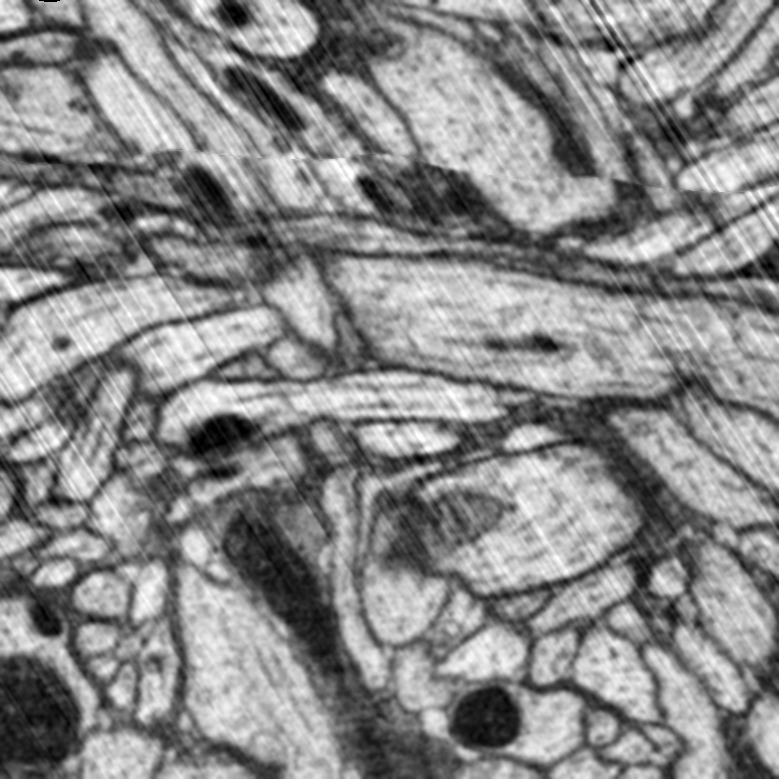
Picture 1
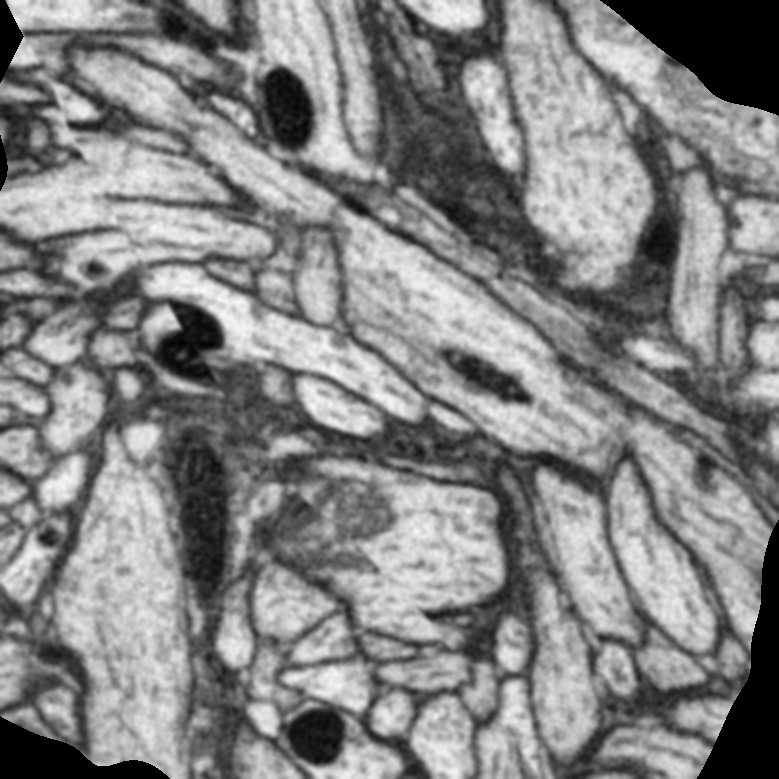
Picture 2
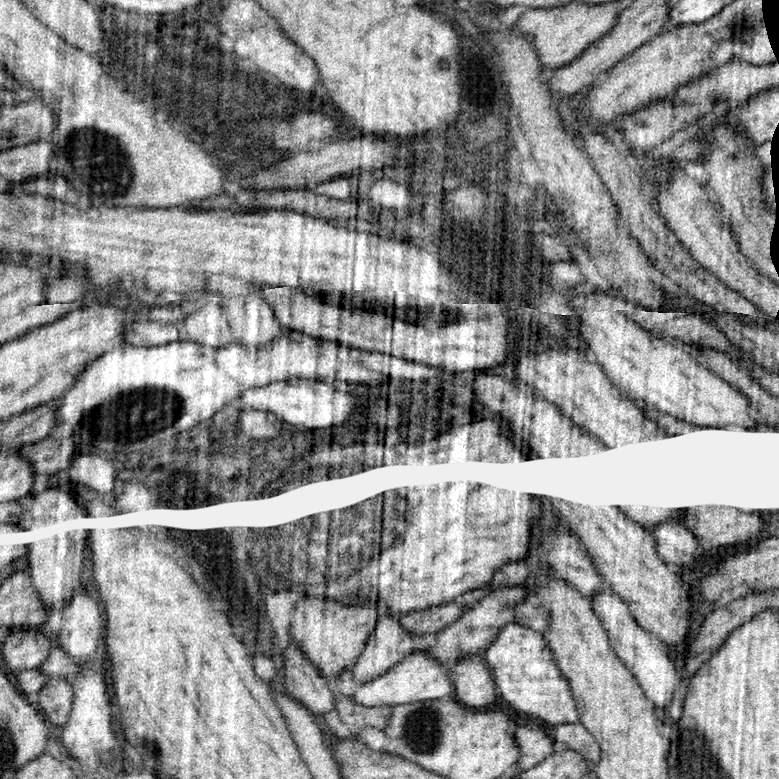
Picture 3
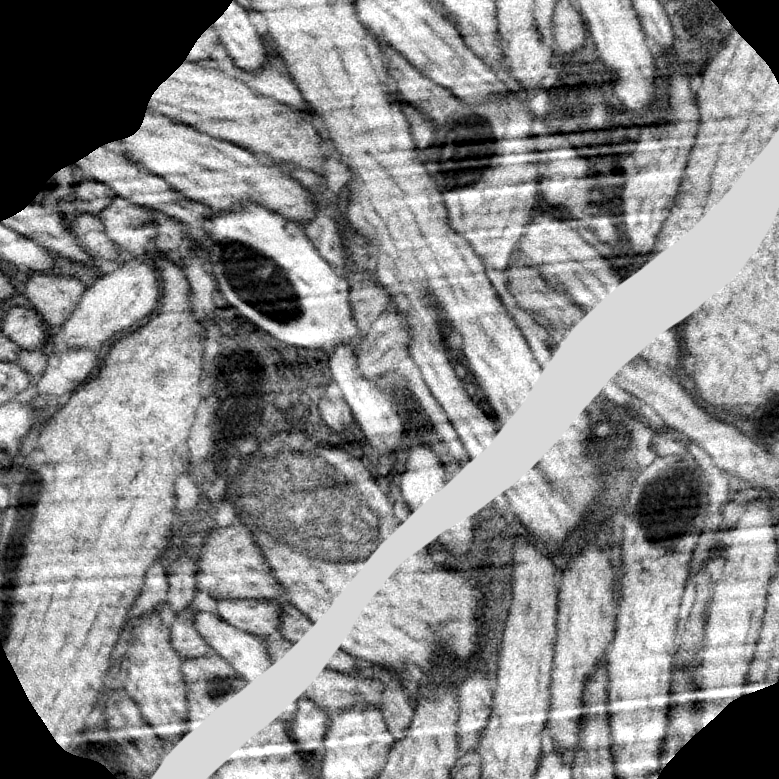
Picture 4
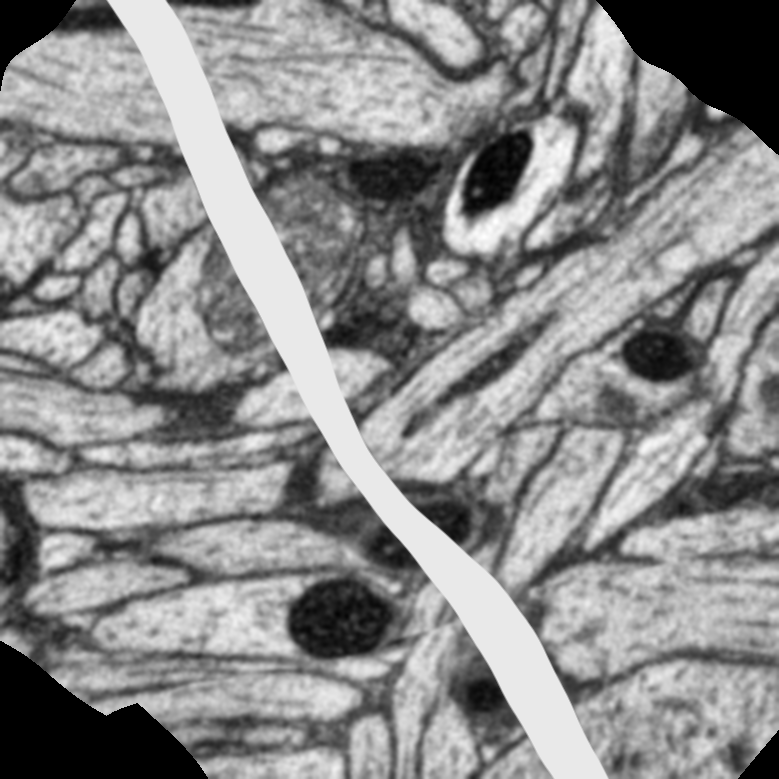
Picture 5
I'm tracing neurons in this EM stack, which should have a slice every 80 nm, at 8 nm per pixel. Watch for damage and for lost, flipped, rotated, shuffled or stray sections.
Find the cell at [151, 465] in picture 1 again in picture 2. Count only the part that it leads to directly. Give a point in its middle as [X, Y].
[110, 349]

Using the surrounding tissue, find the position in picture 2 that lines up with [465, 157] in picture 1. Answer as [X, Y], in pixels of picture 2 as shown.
[568, 210]

